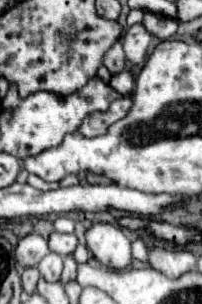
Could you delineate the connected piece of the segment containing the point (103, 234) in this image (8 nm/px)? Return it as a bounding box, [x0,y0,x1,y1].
[86,222,132,270]

